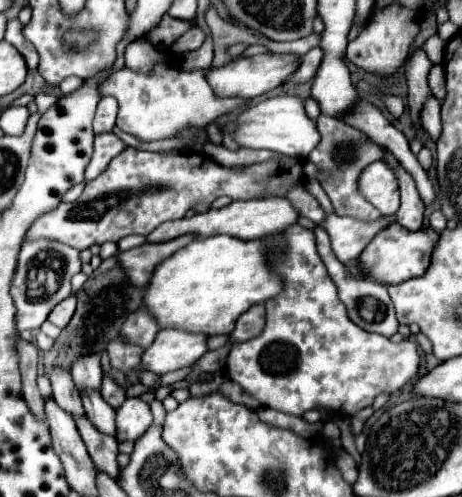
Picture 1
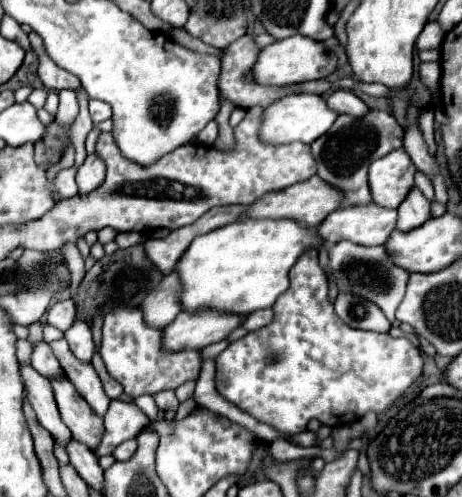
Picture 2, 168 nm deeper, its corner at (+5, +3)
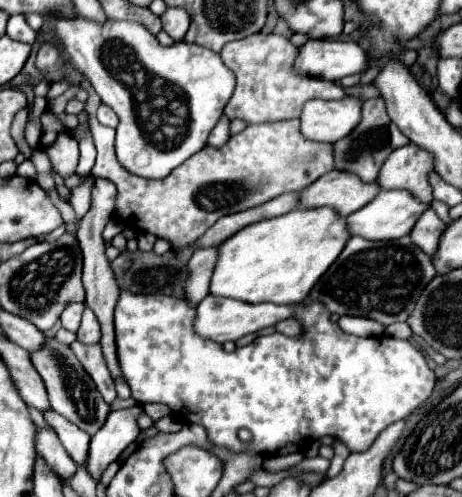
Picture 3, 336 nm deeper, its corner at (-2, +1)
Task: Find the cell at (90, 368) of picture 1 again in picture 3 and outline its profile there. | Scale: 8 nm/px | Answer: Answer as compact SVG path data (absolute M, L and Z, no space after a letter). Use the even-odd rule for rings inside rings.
M90 308L84 310L76 336L82 344L98 344L100 342L100 324L98 324L98 320Z

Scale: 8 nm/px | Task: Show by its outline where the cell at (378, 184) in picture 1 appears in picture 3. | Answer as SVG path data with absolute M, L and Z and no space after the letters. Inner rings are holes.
M406 144L394 150L380 168L378 184L382 190L406 190L422 204L432 200L428 172L434 168L432 154L416 144Z

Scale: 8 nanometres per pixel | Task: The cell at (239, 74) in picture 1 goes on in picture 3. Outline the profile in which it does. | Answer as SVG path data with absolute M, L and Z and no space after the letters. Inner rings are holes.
M308 40L298 48L294 70L300 76L340 80L368 68L368 54L356 42Z

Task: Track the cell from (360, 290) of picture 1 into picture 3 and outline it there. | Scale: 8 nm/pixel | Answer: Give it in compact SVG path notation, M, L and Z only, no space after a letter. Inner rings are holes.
M340 316L338 324L340 328L344 328L344 332L354 336L382 336L386 328L384 324L362 316Z

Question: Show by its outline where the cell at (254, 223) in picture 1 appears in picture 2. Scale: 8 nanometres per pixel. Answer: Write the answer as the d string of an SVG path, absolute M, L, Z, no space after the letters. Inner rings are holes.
M313 176L305 182L289 186L285 190L269 192L267 198L261 198L249 206L249 210L245 212L245 218L273 218L273 220L293 218L309 228L317 228L339 206L341 206L341 190L333 190L333 186L329 186L325 180Z

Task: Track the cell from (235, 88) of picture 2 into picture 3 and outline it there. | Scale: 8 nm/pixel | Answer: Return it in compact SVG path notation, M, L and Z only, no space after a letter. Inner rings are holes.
M252 34L244 40L236 40L226 44L220 52L224 64L236 76L236 90L228 100L224 114L234 120L242 118L248 124L260 124L270 120L288 120L298 118L300 108L306 100L322 98L322 100L342 100L346 98L344 88L336 86L334 82L318 80L318 78L300 78L292 72L296 46L288 44L286 36L278 34Z

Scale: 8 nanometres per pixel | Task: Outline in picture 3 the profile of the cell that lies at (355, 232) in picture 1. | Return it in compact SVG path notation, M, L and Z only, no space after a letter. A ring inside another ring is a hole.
M392 190L392 192L380 192L372 202L368 202L364 208L356 210L346 218L346 226L350 236L362 236L366 240L396 240L404 234L410 234L412 226L416 224L420 212L424 212L430 204L418 204L418 200L412 200L408 192Z

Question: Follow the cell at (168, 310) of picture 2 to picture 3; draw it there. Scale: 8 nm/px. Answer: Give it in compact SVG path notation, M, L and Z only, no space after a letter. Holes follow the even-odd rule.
M200 248L188 262L188 280L184 282L186 302L196 308L208 296L208 284L216 262L216 248Z

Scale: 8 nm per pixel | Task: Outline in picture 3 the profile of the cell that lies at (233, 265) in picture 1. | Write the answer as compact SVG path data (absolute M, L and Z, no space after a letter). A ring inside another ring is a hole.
M298 208L280 218L270 218L246 226L220 244L216 266L210 280L210 294L244 300L248 304L262 304L262 302L296 304L300 300L306 300L318 278L338 258L348 238L350 236L348 230L344 228L342 218L336 216L336 212L332 212L330 208L312 208L312 212L304 212L304 208L302 210Z

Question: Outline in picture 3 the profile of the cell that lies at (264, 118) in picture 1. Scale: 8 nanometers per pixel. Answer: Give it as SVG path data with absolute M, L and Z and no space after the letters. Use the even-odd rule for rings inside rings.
M354 96L344 100L308 100L300 114L300 134L316 142L336 142L360 122L362 102Z

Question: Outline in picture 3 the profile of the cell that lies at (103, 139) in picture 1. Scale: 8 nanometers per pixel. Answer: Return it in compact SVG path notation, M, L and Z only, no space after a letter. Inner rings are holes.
M96 178L94 180L94 186L92 186L92 204L90 204L90 210L86 212L86 216L82 218L80 226L78 226L78 242L80 242L80 248L82 248L82 254L84 254L84 274L82 274L82 284L86 288L86 306L96 314L98 322L100 322L100 328L102 328L102 340L100 340L100 346L102 346L102 354L104 354L104 360L106 360L106 366L112 374L112 380L116 384L116 392L118 392L118 398L130 398L130 388L126 384L126 380L122 378L122 372L120 372L120 366L118 366L118 360L116 360L116 344L114 344L114 324L112 324L112 316L114 316L114 306L118 302L118 294L120 294L120 288L116 288L116 280L112 276L112 268L110 268L110 262L106 260L106 254L104 254L104 240L102 240L102 230L104 226L108 224L108 220L112 218L114 214L114 200L116 200L116 186L106 180L106 178Z

